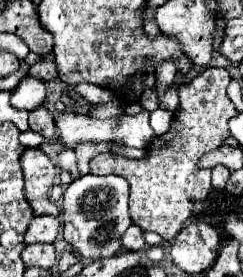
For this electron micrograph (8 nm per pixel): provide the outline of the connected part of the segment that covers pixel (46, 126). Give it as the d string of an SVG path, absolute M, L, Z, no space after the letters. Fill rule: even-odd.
M40 107L36 111L30 113L30 129L40 133L42 137L46 137L48 141L56 139L56 125L54 125L54 119L50 115L50 111L46 107Z

